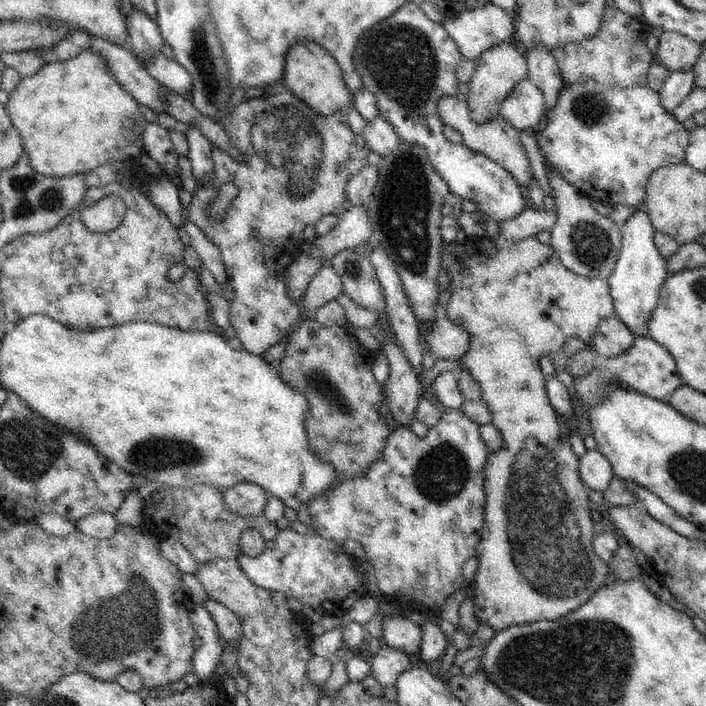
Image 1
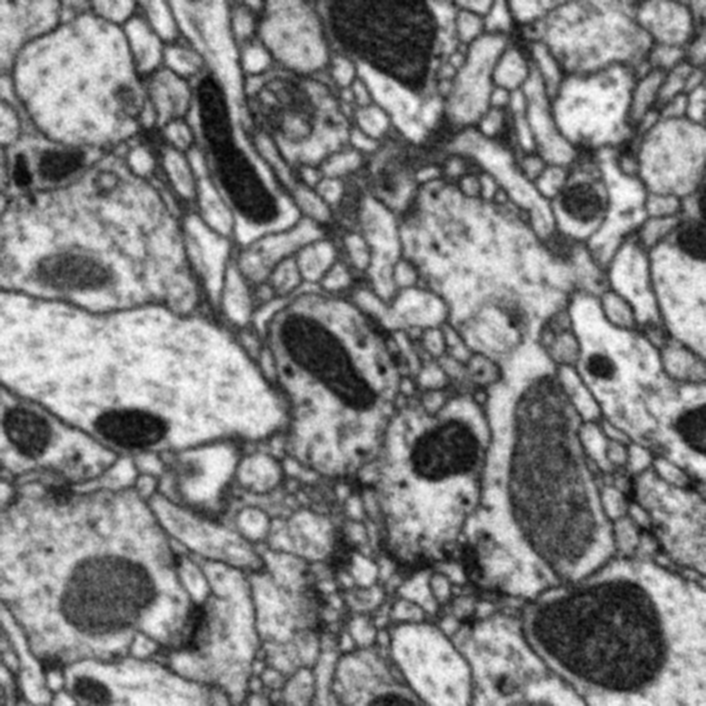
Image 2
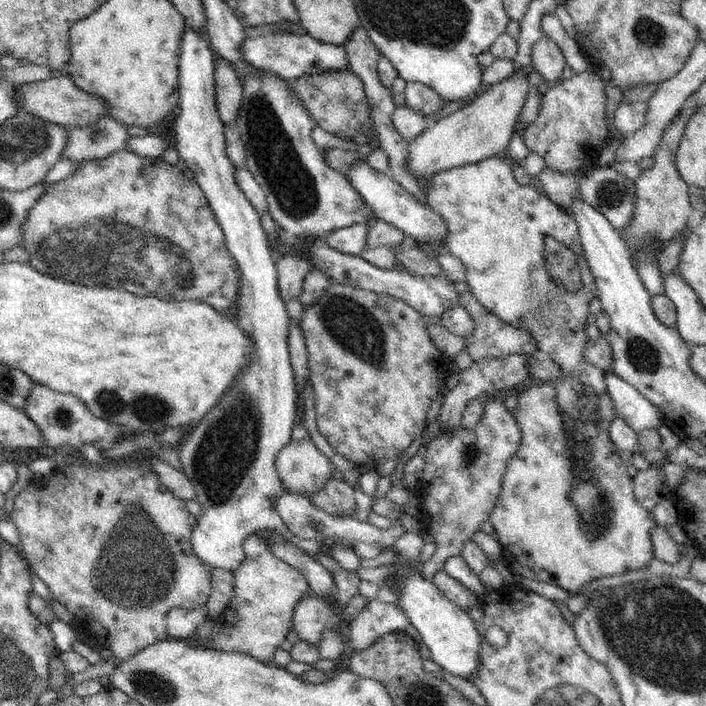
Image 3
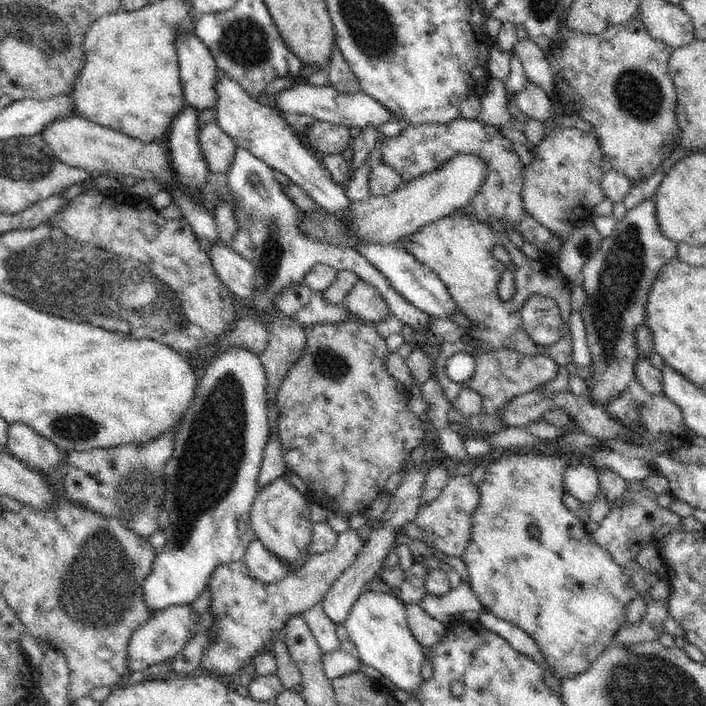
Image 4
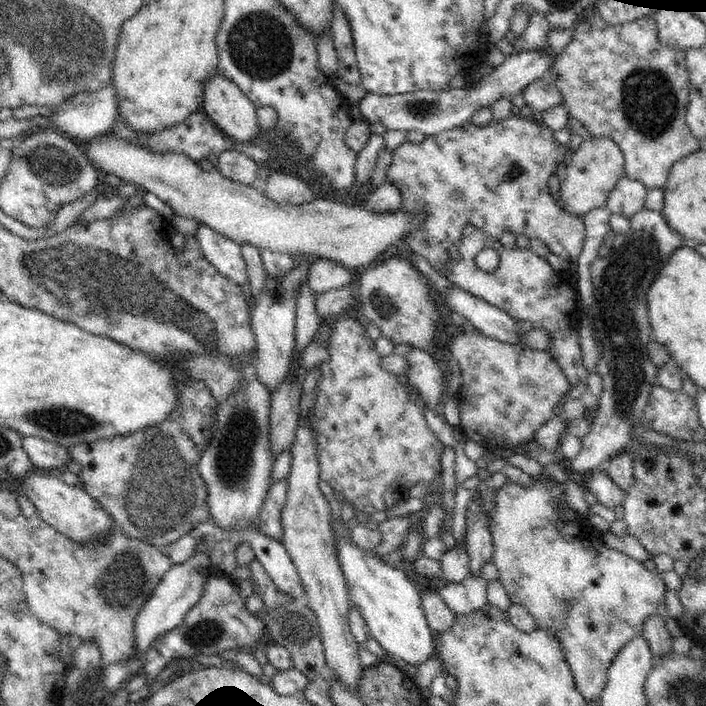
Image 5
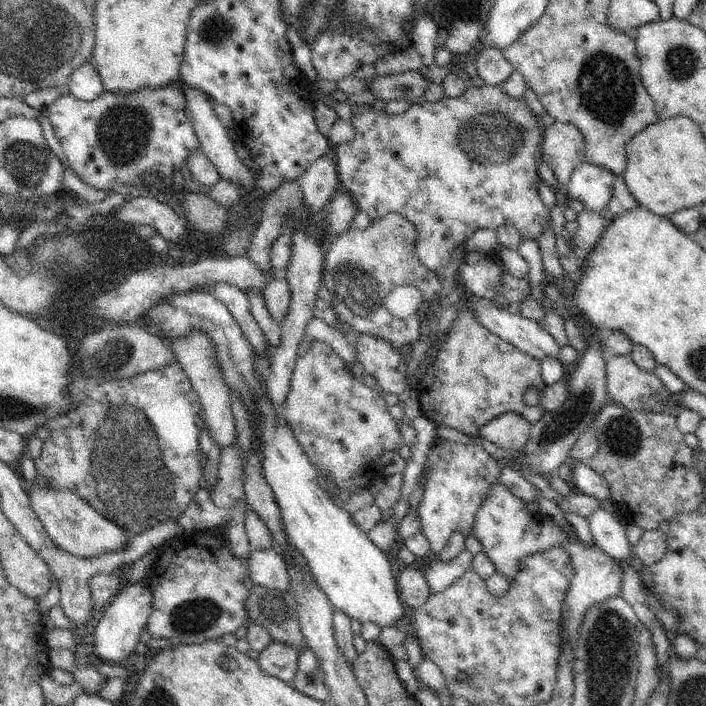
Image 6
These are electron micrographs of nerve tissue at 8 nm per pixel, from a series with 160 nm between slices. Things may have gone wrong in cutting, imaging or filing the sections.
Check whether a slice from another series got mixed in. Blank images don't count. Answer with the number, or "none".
none

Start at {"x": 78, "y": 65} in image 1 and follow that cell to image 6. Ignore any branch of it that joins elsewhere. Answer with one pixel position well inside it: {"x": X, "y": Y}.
{"x": 141, "y": 24}

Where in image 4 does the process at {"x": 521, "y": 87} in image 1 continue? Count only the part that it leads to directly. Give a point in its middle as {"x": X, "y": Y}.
{"x": 537, "y": 105}

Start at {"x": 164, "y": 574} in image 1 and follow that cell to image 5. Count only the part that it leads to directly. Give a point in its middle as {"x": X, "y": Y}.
{"x": 96, "y": 591}

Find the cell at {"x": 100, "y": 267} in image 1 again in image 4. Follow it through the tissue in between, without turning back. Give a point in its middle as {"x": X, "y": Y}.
{"x": 109, "y": 259}

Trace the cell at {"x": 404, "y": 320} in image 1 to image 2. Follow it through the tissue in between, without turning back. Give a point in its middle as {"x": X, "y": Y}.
{"x": 431, "y": 377}

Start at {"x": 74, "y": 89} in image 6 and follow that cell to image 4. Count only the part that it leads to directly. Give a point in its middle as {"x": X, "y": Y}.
{"x": 28, "y": 118}

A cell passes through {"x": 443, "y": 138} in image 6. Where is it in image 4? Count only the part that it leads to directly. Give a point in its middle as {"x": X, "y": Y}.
{"x": 420, "y": 150}

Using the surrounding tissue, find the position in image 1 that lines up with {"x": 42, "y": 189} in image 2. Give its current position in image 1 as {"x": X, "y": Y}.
{"x": 48, "y": 216}

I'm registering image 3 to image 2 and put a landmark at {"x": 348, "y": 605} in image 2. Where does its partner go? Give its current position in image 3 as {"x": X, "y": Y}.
{"x": 382, "y": 589}

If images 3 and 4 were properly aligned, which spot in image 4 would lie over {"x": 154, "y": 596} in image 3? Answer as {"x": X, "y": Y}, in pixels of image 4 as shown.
{"x": 120, "y": 627}

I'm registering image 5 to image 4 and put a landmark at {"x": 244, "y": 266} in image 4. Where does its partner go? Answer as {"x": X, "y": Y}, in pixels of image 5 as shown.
{"x": 260, "y": 265}

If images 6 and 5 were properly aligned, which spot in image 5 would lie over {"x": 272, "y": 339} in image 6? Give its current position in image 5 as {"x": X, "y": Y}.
{"x": 304, "y": 358}

